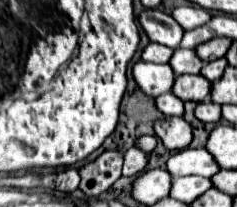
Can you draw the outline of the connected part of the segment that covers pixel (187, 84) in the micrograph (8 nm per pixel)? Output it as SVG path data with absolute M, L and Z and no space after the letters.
M177 75L171 93L183 101L209 101L211 83L201 75Z

